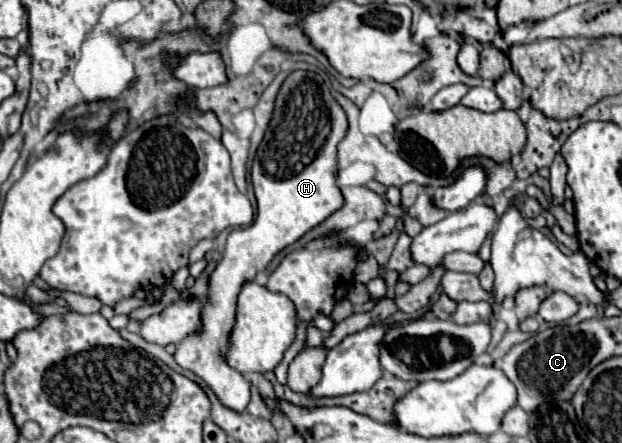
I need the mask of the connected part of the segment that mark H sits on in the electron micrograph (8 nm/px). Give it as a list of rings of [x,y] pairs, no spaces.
[[[290,72],[280,86],[272,120],[250,168],[258,206],[256,218],[248,228],[236,228],[230,232],[222,260],[210,276],[210,288],[206,292],[208,302],[202,314],[202,332],[182,340],[174,354],[176,362],[184,370],[192,370],[200,376],[218,400],[234,412],[244,412],[250,402],[250,384],[222,358],[234,326],[236,296],[242,284],[252,280],[256,272],[264,270],[282,248],[302,238],[308,230],[344,206],[344,196],[336,184],[336,146],[346,132],[348,118],[342,106],[334,100],[330,82],[316,72]]]

